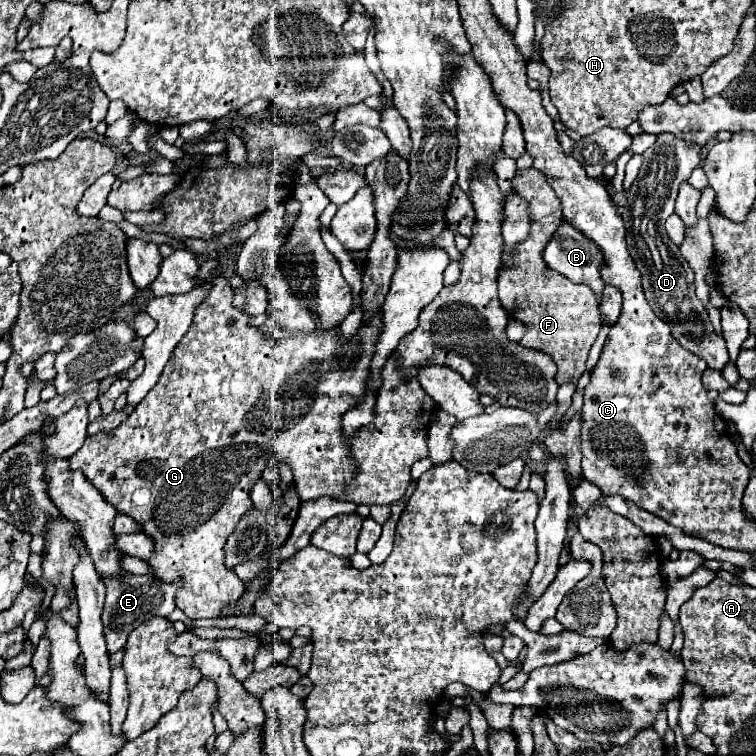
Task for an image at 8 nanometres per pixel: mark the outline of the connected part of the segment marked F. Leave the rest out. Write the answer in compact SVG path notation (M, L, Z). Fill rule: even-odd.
M535 168L517 172L513 178L513 192L529 202L531 232L529 238L517 248L517 254L499 270L499 300L515 320L521 320L527 326L527 334L521 344L553 356L559 368L557 382L563 384L567 380L577 380L585 370L589 348L599 334L595 294L591 294L589 286L573 284L559 272L547 268L543 260L543 250L563 220L561 202L543 174Z

